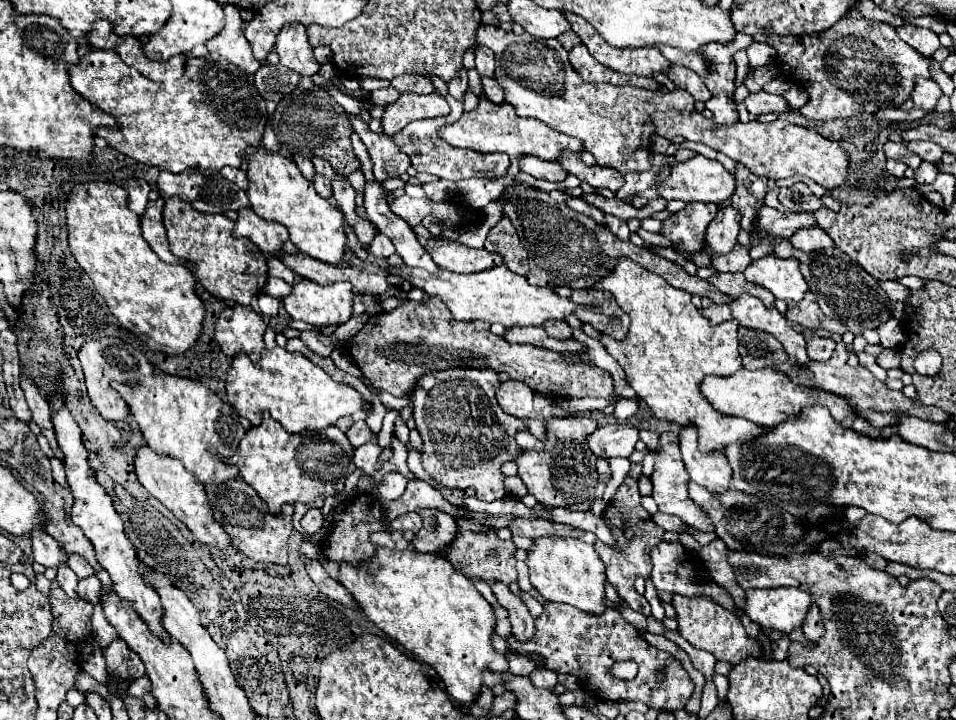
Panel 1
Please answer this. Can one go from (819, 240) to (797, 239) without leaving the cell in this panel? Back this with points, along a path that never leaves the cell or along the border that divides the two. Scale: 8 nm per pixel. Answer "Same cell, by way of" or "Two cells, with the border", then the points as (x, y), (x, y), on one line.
Same cell, by way of (808, 242)

